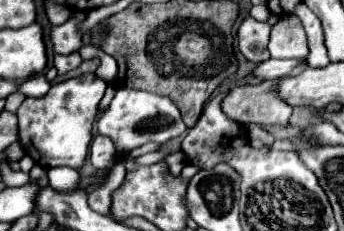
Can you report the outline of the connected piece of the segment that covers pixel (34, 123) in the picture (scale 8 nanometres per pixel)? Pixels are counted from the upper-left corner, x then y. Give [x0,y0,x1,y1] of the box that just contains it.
[18,73,106,171]

